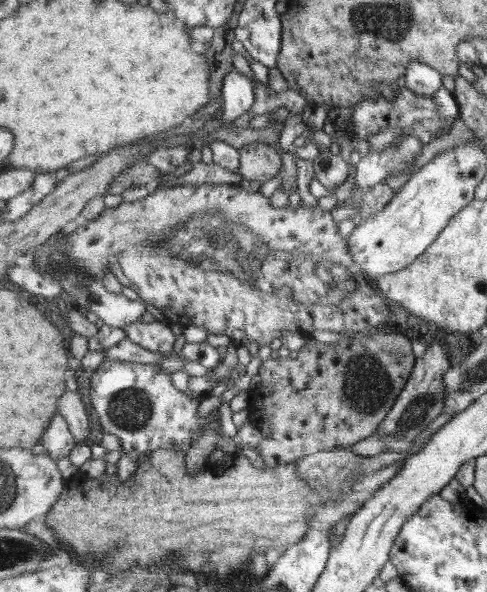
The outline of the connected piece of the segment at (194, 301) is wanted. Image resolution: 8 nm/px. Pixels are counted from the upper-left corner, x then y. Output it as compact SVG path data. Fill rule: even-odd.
M215 182L156 188L145 198L121 204L118 208L105 208L95 220L90 222L71 220L61 230L61 234L67 234L65 254L72 259L71 266L80 267L87 274L93 274L98 278L103 278L107 274L107 270L110 269L119 280L121 294L126 298L130 300L141 299L153 304L153 306L165 313L169 322L205 327L208 334L225 334L225 336L232 339L235 346L244 347L251 344L251 342L256 342L258 346L267 346L275 338L281 338L283 330L299 332L306 336L317 332L317 330L355 334L370 332L371 328L381 326L381 324L389 327L389 318L393 316L393 309L396 306L389 302L387 298L381 298L379 292L371 286L367 277L363 275L361 267L355 263L355 259L351 256L348 239L339 234L337 223L333 220L333 214L330 211L323 210L318 205L316 207L307 207L300 204L297 208L291 208L284 202L283 206L275 206L271 203L271 197L263 196L261 192L251 193L240 185Z

